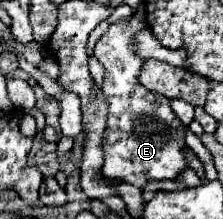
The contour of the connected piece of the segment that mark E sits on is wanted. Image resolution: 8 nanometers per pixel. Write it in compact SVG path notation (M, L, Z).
M132 17L126 23L110 25L110 29L100 37L94 47L94 57L106 69L102 95L108 105L108 115L102 137L102 175L138 187L144 187L144 183L150 179L174 179L182 169L188 167L182 155L182 147L186 145L184 123L170 109L170 99L150 93L138 83L144 59L134 55L132 37L144 27L148 25L138 17Z

